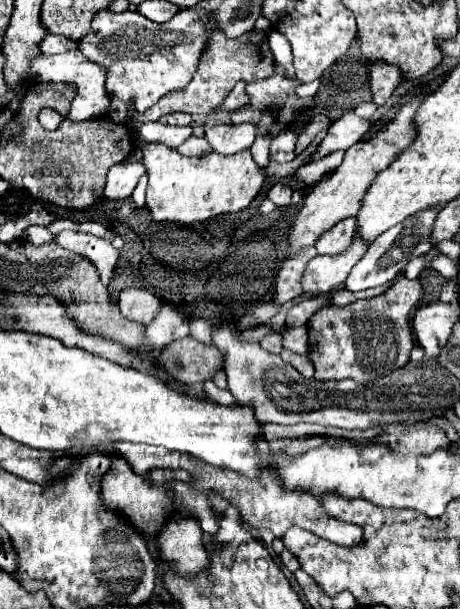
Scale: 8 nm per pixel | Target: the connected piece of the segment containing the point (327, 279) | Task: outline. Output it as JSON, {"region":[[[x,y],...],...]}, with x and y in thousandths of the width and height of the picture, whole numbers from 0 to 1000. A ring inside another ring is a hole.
{"region":[[[772,379],[763,402],[733,419],[689,419],[667,435],[659,452],[659,478],[663,481],[711,481],[720,471],[746,465],[767,442],[767,435],[789,422],[802,409],[802,399]]]}

